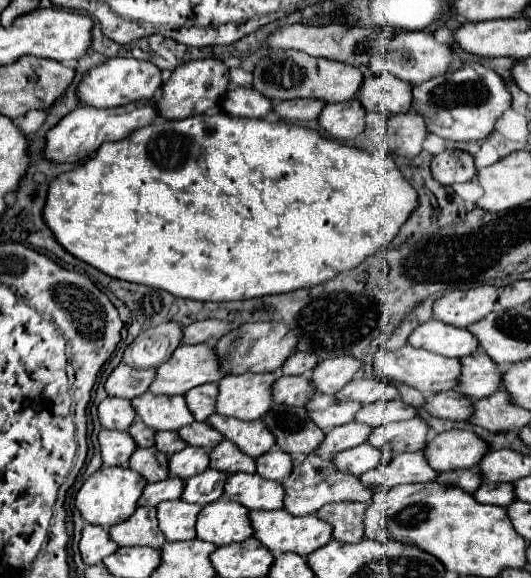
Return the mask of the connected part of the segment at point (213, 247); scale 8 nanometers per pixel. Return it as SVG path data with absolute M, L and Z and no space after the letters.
M225 112L219 114L199 114L199 116L191 116L191 118L183 118L183 120L173 120L173 122L155 122L151 126L139 128L135 130L129 138L121 140L121 142L107 142L103 144L95 156L87 158L83 164L79 164L75 170L65 172L61 176L57 176L51 182L49 194L47 194L47 204L43 208L43 220L45 224L55 232L55 238L63 244L63 248L67 248L67 252L71 252L73 256L77 256L79 260L95 266L97 270L109 274L111 278L119 278L119 280L127 280L127 282L135 282L135 284L145 284L145 286L153 286L153 288L163 288L167 292L171 292L173 296L179 298L191 298L191 300L201 300L201 302L225 302L225 300L249 300L249 298L261 298L261 296L271 296L271 294L287 294L299 288L311 288L317 284L323 284L331 278L335 278L337 274L345 272L345 270L353 270L355 266L359 266L367 256L373 256L375 252L383 250L385 246L389 246L393 242L393 238L399 234L399 228L407 222L407 218L413 214L413 210L417 208L417 190L405 180L405 176L401 174L401 170L397 168L393 156L389 152L375 152L369 154L365 150L359 150L355 146L345 146L337 140L331 138L323 138L317 130L305 128L305 126L293 126L293 124L277 124L277 122L267 122L267 120L257 120L257 118L233 118Z

